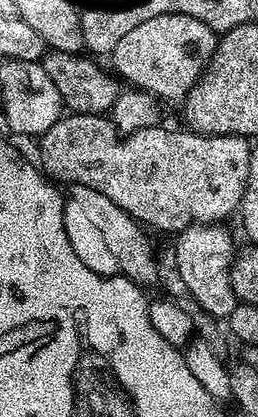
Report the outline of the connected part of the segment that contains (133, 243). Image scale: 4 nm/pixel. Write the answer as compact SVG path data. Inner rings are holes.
M73 185L68 192L63 200L65 234L68 235L68 241L80 259L80 263L86 262L86 221L98 221L98 229L102 229L102 233L106 233L106 245L110 245L110 253L114 253L114 257L118 257L118 261L122 261L122 269L126 269L123 276L127 277L130 273L134 273L134 269L138 269L138 273L134 273L134 281L143 287L155 284L156 261L154 256L156 248L154 249L153 243L146 238L147 230L130 214L125 213L119 205L112 203L112 199L108 199L108 195L100 195L100 191L92 191L83 185ZM130 257L142 257L142 261L146 261L146 265L134 265L134 261L130 261Z

